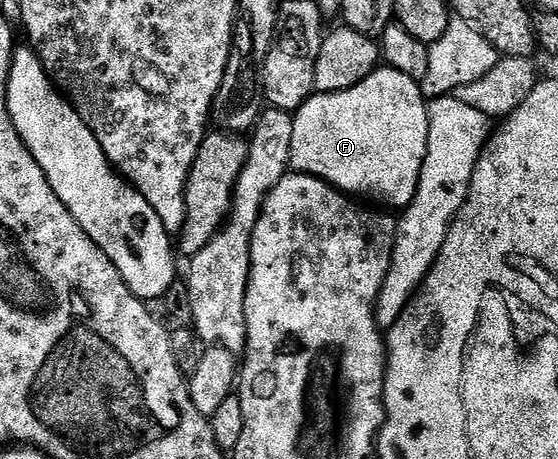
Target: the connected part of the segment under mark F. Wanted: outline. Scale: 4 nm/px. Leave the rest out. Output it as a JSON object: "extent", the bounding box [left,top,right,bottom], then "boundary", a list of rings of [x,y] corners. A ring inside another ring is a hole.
{"extent":[290,68,429,208],"boundary":[[[378,68],[367,80],[343,92],[314,92],[293,114],[290,167],[298,174],[310,174],[330,182],[336,190],[362,199],[374,198],[385,208],[404,208],[411,204],[419,188],[423,156],[427,156],[429,108],[418,82],[403,72]]]}

